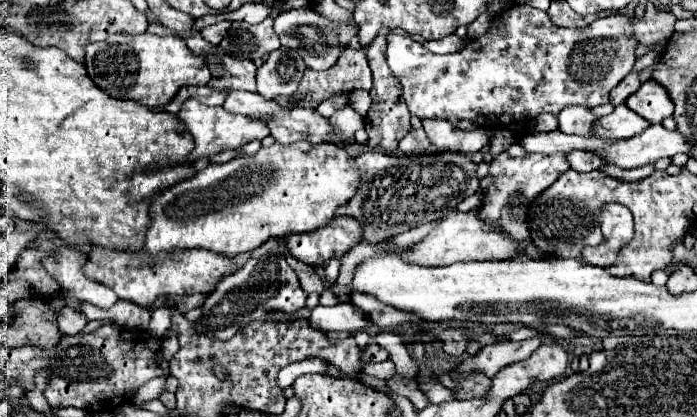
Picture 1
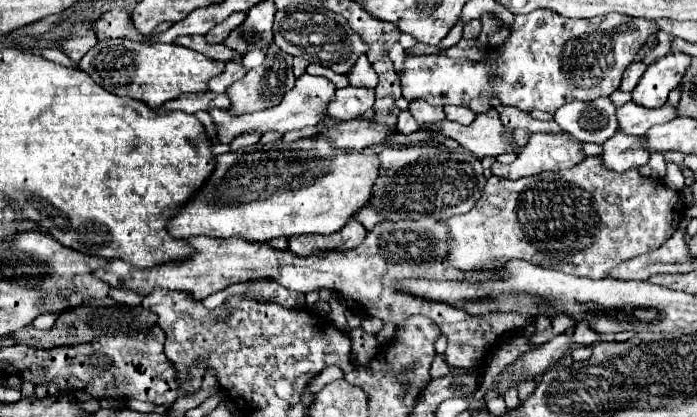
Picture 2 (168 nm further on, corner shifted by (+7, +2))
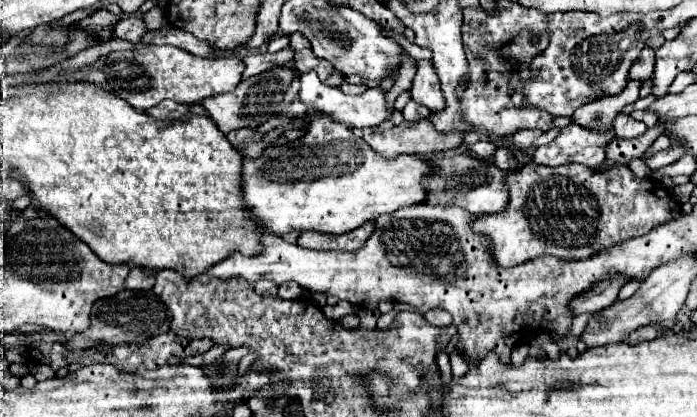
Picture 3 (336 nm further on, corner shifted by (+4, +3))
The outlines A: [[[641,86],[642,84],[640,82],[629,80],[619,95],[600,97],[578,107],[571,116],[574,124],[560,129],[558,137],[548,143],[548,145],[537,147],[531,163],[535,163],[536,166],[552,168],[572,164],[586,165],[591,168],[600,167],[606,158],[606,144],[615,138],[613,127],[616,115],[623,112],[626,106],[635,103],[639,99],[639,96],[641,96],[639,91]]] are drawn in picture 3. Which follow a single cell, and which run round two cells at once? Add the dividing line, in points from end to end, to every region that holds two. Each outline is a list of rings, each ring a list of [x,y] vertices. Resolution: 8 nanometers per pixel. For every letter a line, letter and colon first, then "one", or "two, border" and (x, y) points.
A: two, border (574, 124), (592, 131), (612, 130)

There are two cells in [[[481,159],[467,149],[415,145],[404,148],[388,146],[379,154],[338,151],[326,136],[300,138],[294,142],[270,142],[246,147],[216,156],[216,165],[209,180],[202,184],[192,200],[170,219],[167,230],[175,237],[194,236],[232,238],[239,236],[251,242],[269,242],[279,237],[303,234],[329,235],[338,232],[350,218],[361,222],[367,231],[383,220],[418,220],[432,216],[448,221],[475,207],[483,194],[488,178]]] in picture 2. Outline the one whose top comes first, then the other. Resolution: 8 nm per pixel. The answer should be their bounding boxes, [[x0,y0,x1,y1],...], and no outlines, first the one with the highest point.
[[167,134,381,243],[354,145,488,231]]

